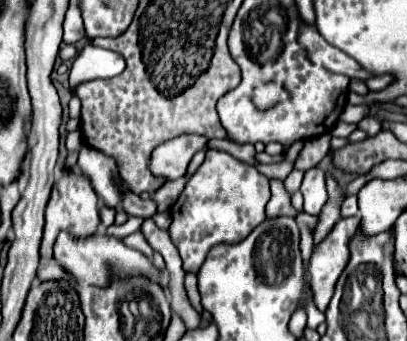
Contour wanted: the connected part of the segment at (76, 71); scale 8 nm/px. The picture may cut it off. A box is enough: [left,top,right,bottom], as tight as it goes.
[69,43,125,93]

